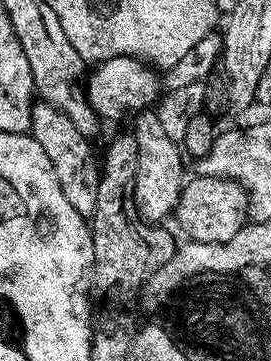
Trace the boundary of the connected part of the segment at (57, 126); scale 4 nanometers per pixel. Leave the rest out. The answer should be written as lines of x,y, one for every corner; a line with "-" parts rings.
39,101
31,108
31,130
37,141
41,141
41,149
53,161
53,173
57,173
57,182
65,192
65,198
69,205
77,209
84,217
95,214
97,209
97,189
99,188
99,176
101,174
97,155
91,152
92,140
77,129
77,125
69,117
53,105

